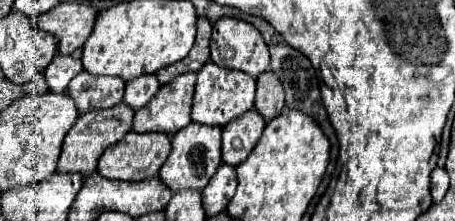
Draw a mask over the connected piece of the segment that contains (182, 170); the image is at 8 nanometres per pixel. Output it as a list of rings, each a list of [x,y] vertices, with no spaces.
[[[190,122],[188,128],[176,132],[176,136],[172,136],[172,152],[166,158],[164,166],[160,168],[162,182],[172,192],[184,188],[202,190],[214,176],[216,168],[222,164],[220,138],[222,138],[222,128],[204,128],[204,124],[196,124],[196,122]]]

